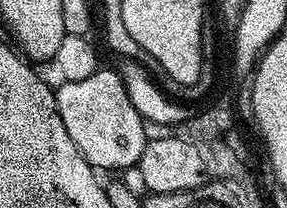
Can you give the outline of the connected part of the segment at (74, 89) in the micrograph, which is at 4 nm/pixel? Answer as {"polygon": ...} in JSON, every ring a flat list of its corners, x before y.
{"polygon":[[99,69,92,77,84,77,84,81,63,82,61,86,56,91,60,121,64,121,72,145,80,149,90,166,99,172,121,173,138,164,147,144,144,119,132,105,117,70]]}

